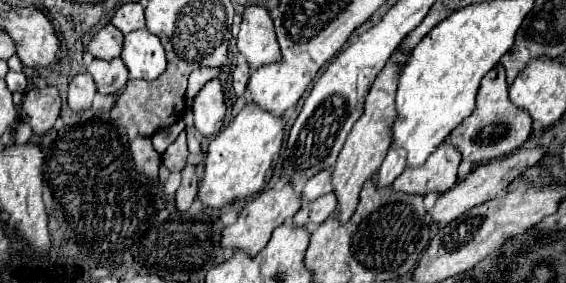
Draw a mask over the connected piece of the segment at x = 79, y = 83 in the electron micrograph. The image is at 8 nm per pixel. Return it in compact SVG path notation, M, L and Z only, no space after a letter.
M78 73L72 81L70 81L70 89L68 89L68 105L72 111L86 111L92 105L92 99L96 95L96 85L94 79L88 73Z

